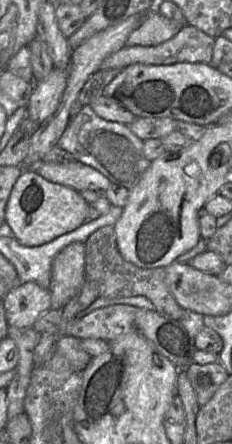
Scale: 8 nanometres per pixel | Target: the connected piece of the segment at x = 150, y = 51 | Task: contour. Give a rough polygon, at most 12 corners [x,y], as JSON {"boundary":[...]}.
{"boundary":[[184,25],[167,41],[127,46],[99,70],[211,64],[215,38]]}

